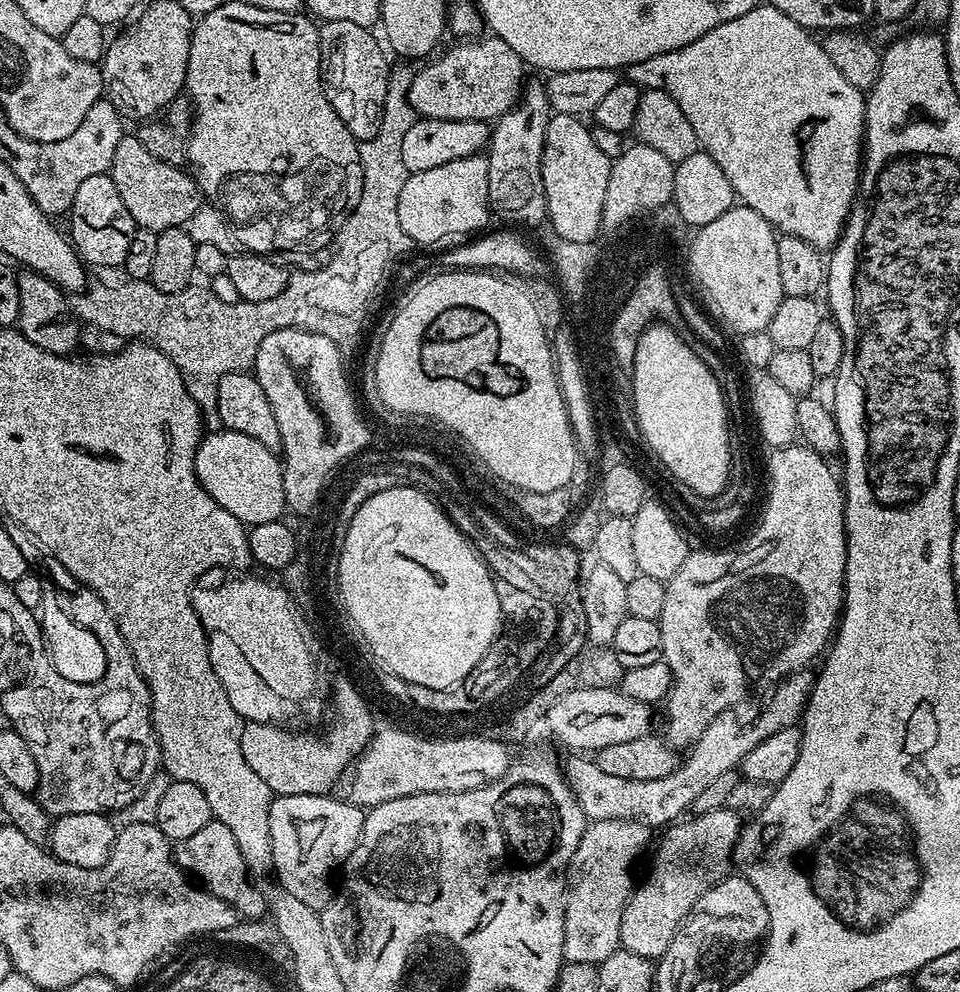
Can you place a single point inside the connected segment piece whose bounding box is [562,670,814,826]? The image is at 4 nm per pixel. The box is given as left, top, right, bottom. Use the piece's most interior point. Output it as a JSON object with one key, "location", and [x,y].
{"location":[723,746]}

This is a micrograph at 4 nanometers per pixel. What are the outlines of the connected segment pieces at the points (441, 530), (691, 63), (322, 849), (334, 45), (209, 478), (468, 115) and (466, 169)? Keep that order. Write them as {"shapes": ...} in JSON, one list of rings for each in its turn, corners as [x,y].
{"shapes":[[[[403,486],[386,489],[367,498],[358,507],[353,520],[346,530],[345,542],[341,546],[340,561],[338,562],[339,598],[348,616],[357,624],[358,630],[365,636],[365,642],[373,657],[398,679],[407,685],[417,683],[419,686],[433,687],[434,690],[446,691],[464,684],[472,672],[481,667],[481,660],[489,648],[495,643],[502,632],[502,617],[498,606],[498,594],[494,590],[494,577],[488,571],[488,565],[479,552],[472,547],[471,540],[452,522],[452,517],[442,509],[427,491],[419,492],[413,486]]],[[[762,2],[754,10],[742,14],[742,18],[722,22],[722,26],[710,30],[710,34],[702,34],[702,38],[698,38],[698,42],[690,42],[690,46],[670,50],[666,54],[654,54],[654,58],[646,58],[638,62],[633,65],[632,74],[635,74],[633,76],[635,83],[660,88],[666,94],[670,94],[674,102],[678,102],[678,107],[682,109],[682,114],[686,114],[690,126],[694,126],[694,134],[698,134],[701,149],[708,152],[710,158],[718,162],[718,166],[722,166],[722,174],[730,178],[735,199],[743,207],[762,214],[762,218],[766,218],[766,222],[771,224],[777,233],[797,236],[807,244],[813,244],[815,248],[828,250],[844,233],[844,223],[852,213],[852,204],[856,201],[856,190],[860,187],[866,96],[861,89],[850,86],[850,82],[846,82],[842,70],[838,70],[838,66],[830,62],[830,54],[826,54],[823,43],[812,36],[815,35],[809,29],[794,22],[794,18],[786,18],[786,14],[782,14],[782,10],[775,8],[772,3]]],[[[294,794],[293,796],[276,796],[270,806],[270,842],[274,846],[274,876],[279,887],[290,890],[294,898],[306,902],[306,906],[322,910],[332,901],[334,895],[334,876],[332,871],[339,869],[354,850],[362,834],[365,809],[358,804],[349,804],[343,798],[325,794]]],[[[330,20],[321,23],[319,29],[320,71],[330,106],[334,106],[336,116],[342,118],[357,142],[374,138],[382,122],[390,71],[381,41],[376,41],[369,29],[354,26],[354,22]]],[[[232,429],[207,433],[196,451],[195,470],[200,484],[223,509],[246,526],[276,521],[287,509],[283,463],[277,453],[250,435]]],[[[494,35],[456,42],[449,52],[444,52],[433,64],[417,71],[408,91],[408,101],[417,117],[429,120],[482,120],[495,122],[510,111],[526,83],[526,65],[506,42]]],[[[484,154],[411,173],[406,186],[402,186],[402,194],[398,194],[398,222],[402,222],[402,230],[410,234],[416,246],[436,244],[447,236],[464,238],[479,233],[488,216],[488,158]]]]}

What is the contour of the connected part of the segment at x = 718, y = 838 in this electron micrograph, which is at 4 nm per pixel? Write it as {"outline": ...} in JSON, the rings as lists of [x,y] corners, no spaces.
{"outline":[[[723,806],[688,819],[681,819],[665,831],[669,832],[661,838],[652,856],[652,869],[644,885],[628,897],[620,931],[623,951],[655,961],[670,946],[670,938],[674,938],[678,926],[688,917],[694,902],[729,875],[728,867],[734,864],[734,849],[742,831],[741,813]]]}

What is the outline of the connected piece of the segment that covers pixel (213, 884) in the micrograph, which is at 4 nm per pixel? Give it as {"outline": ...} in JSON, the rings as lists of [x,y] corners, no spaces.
{"outline":[[[214,818],[206,826],[202,826],[198,834],[179,841],[174,848],[174,859],[181,870],[193,877],[196,875],[195,879],[207,891],[213,892],[219,900],[235,908],[241,917],[253,921],[265,915],[264,892],[252,885],[255,883],[248,875],[248,867],[242,858],[242,850],[238,850],[238,842],[234,842],[234,834],[230,834],[230,829],[222,826],[222,822]]]}

